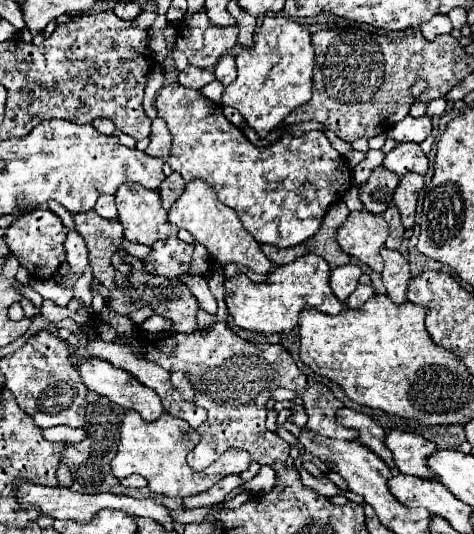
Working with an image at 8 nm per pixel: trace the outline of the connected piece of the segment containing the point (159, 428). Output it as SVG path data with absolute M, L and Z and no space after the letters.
M126 411L124 421L122 421L122 429L120 429L118 453L112 459L110 467L118 479L138 473L148 481L148 489L152 493L160 493L166 497L180 497L180 499L190 497L190 495L198 495L198 493L210 489L222 477L232 475L232 473L244 473L248 469L250 455L244 451L238 451L238 449L228 449L202 473L192 471L186 463L186 455L188 455L188 451L192 451L192 447L198 441L200 441L198 431L192 429L186 421L172 417L170 413L164 413L158 421L148 423L136 411Z

